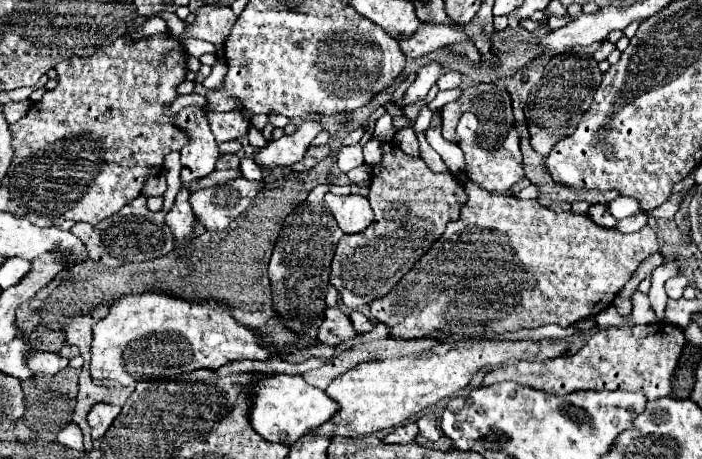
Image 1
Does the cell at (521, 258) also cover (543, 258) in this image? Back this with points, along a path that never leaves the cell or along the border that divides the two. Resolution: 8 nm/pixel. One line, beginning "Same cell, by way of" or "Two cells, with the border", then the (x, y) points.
Same cell, by way of (532, 258)

